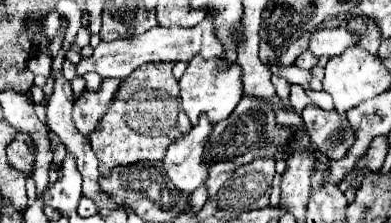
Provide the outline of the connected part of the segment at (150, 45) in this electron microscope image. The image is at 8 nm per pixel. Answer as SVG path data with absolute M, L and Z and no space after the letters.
M209 17L191 29L185 29L185 27L169 27L169 29L153 27L147 33L137 35L133 39L117 39L117 41L109 41L109 43L101 41L95 47L95 53L77 65L77 73L85 75L89 71L95 71L101 77L125 79L133 69L137 69L143 63L161 63L161 61L189 63L196 55L205 59L221 55L221 45L217 45L217 37L213 37L213 21L209 21Z

